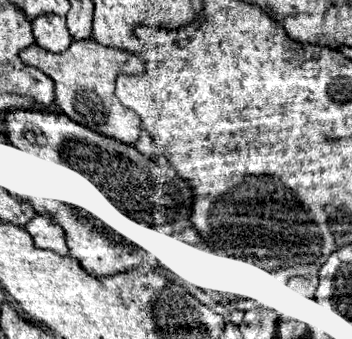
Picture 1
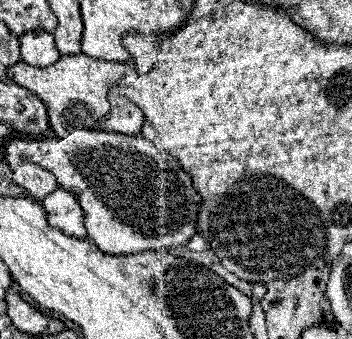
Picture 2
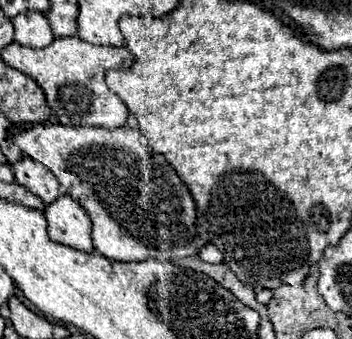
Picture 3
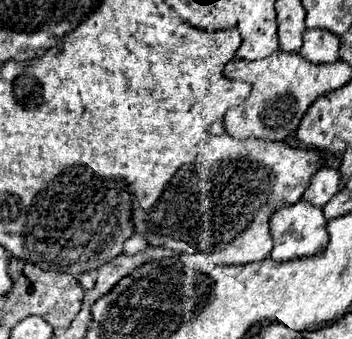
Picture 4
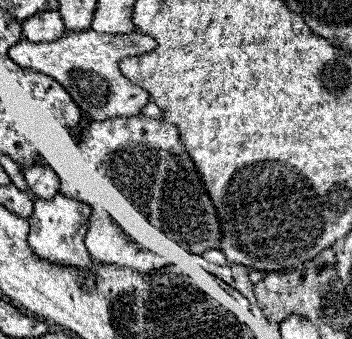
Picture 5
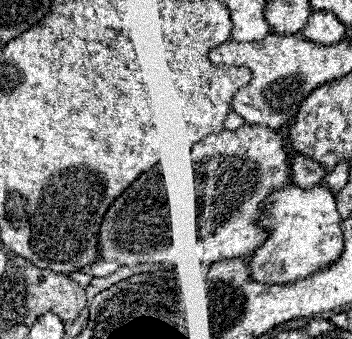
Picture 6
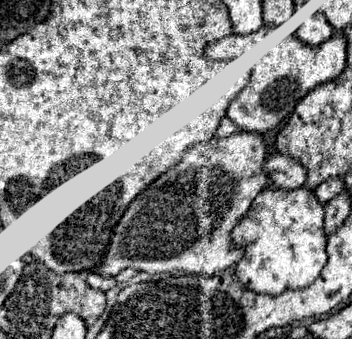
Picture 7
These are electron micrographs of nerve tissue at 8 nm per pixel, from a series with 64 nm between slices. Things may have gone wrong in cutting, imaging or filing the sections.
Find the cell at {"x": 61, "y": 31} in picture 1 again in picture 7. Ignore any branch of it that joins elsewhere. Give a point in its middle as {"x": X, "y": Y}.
{"x": 312, "y": 30}

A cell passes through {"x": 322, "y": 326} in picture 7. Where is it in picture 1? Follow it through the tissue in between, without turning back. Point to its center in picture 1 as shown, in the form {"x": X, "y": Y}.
{"x": 23, "y": 334}

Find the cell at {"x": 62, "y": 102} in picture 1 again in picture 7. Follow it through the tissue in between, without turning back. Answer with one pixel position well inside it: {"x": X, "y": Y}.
{"x": 280, "y": 69}

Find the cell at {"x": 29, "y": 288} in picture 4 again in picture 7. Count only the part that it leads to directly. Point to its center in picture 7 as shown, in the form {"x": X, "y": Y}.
{"x": 30, "y": 313}

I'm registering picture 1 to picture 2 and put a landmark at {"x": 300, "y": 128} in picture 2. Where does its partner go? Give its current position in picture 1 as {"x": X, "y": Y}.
{"x": 304, "y": 119}

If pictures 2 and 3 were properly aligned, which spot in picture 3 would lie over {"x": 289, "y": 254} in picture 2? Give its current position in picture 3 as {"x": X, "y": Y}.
{"x": 274, "y": 257}

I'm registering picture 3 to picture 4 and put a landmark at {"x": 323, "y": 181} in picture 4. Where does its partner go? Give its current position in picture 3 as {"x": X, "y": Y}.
{"x": 47, "y": 173}

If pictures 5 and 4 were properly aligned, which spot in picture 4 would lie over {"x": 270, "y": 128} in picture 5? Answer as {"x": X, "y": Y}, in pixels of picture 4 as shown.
{"x": 98, "y": 143}

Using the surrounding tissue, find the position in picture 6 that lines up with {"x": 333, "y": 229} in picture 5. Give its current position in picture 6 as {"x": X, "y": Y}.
{"x": 16, "y": 244}

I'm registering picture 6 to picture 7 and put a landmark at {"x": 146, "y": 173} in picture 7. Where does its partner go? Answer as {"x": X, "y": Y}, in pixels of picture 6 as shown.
{"x": 129, "y": 167}

